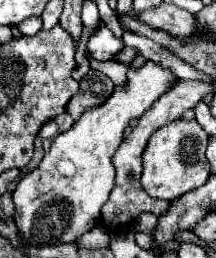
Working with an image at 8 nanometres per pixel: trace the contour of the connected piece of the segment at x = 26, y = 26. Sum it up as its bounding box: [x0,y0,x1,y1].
[16,18,40,36]

